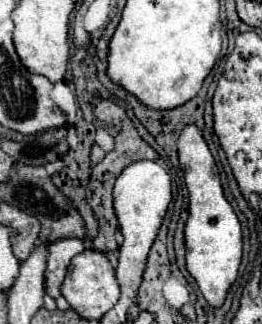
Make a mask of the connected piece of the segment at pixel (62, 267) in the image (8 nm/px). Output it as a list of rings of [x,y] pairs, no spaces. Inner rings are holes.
[[[63,239],[63,241],[53,241],[49,245],[49,255],[47,255],[47,269],[45,269],[45,291],[49,297],[57,299],[61,293],[61,283],[63,277],[67,273],[67,267],[71,263],[71,259],[81,253],[83,241],[75,241],[75,239]]]

